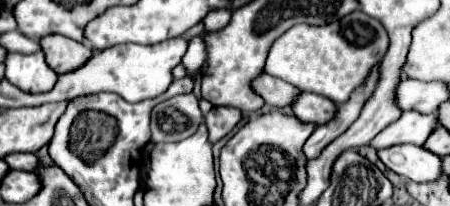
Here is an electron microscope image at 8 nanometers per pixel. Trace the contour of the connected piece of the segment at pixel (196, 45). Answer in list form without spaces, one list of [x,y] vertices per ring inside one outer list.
[[[207,31],[199,33],[199,37],[195,37],[193,41],[189,41],[189,49],[187,49],[185,57],[183,57],[183,65],[185,65],[187,69],[191,69],[193,73],[195,73],[199,67],[205,65],[205,33],[207,33]]]

